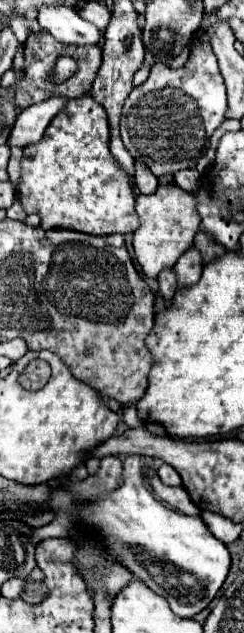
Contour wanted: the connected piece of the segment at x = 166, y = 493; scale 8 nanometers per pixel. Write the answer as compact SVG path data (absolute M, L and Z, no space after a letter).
M150 475L150 485L154 487L156 495L158 495L162 501L166 501L166 503L170 503L172 507L180 509L184 515L200 515L198 507L188 499L188 493L186 493L182 487L162 485L160 479L158 479L158 475Z

